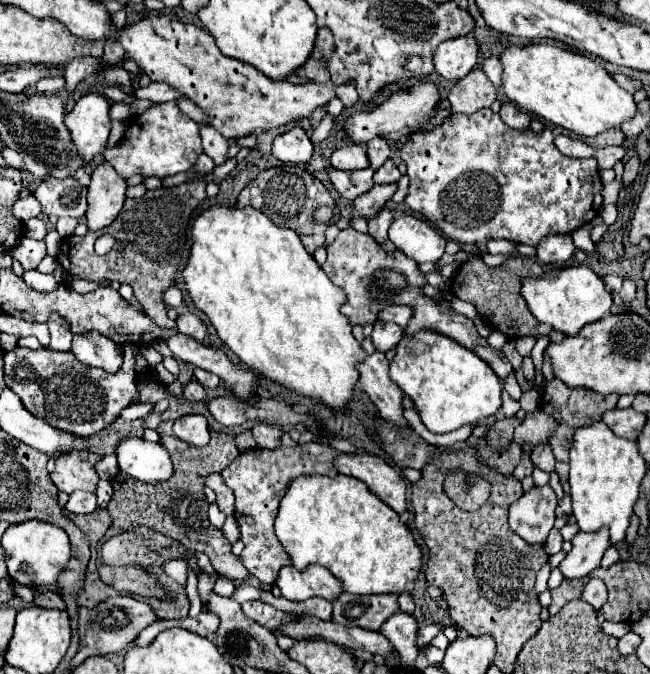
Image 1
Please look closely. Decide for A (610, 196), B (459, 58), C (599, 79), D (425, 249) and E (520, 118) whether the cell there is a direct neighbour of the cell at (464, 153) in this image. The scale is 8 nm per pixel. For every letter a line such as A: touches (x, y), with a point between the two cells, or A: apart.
A: touches (601, 194)
B: apart
C: touches (577, 133)
D: touches (431, 225)
E: touches (509, 125)

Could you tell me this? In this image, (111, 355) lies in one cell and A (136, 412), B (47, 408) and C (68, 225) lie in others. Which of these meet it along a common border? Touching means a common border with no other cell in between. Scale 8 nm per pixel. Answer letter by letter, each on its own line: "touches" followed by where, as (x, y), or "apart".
A: apart
B: touches (106, 370)
C: apart

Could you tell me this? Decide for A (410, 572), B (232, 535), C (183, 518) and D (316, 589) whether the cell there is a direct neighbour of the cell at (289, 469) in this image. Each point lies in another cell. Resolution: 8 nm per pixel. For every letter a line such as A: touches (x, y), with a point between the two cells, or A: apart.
A: touches (279, 507)
B: touches (238, 525)
C: touches (245, 566)
D: touches (278, 571)

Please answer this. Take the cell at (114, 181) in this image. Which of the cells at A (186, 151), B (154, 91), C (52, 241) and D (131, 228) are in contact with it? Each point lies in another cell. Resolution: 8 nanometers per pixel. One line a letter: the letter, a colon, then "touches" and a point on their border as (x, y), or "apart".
A: touches (115, 170)
B: apart
C: apart
D: touches (111, 221)

